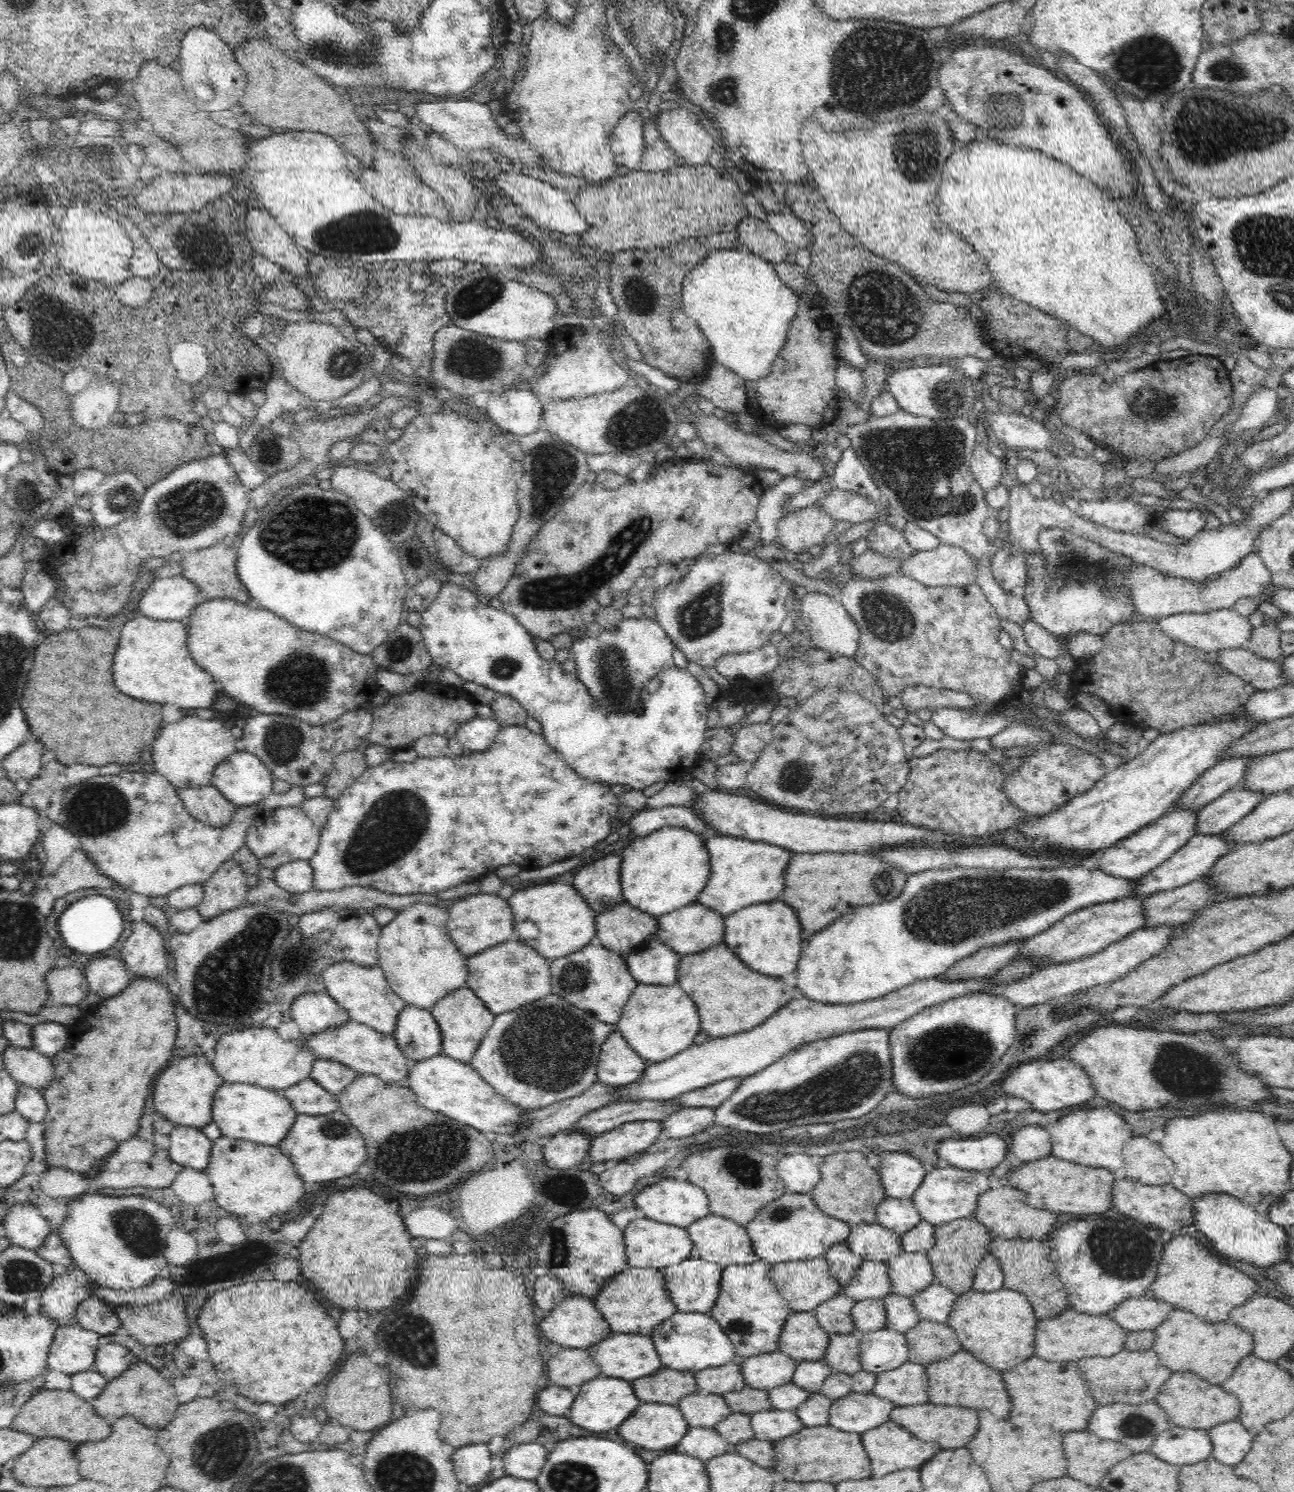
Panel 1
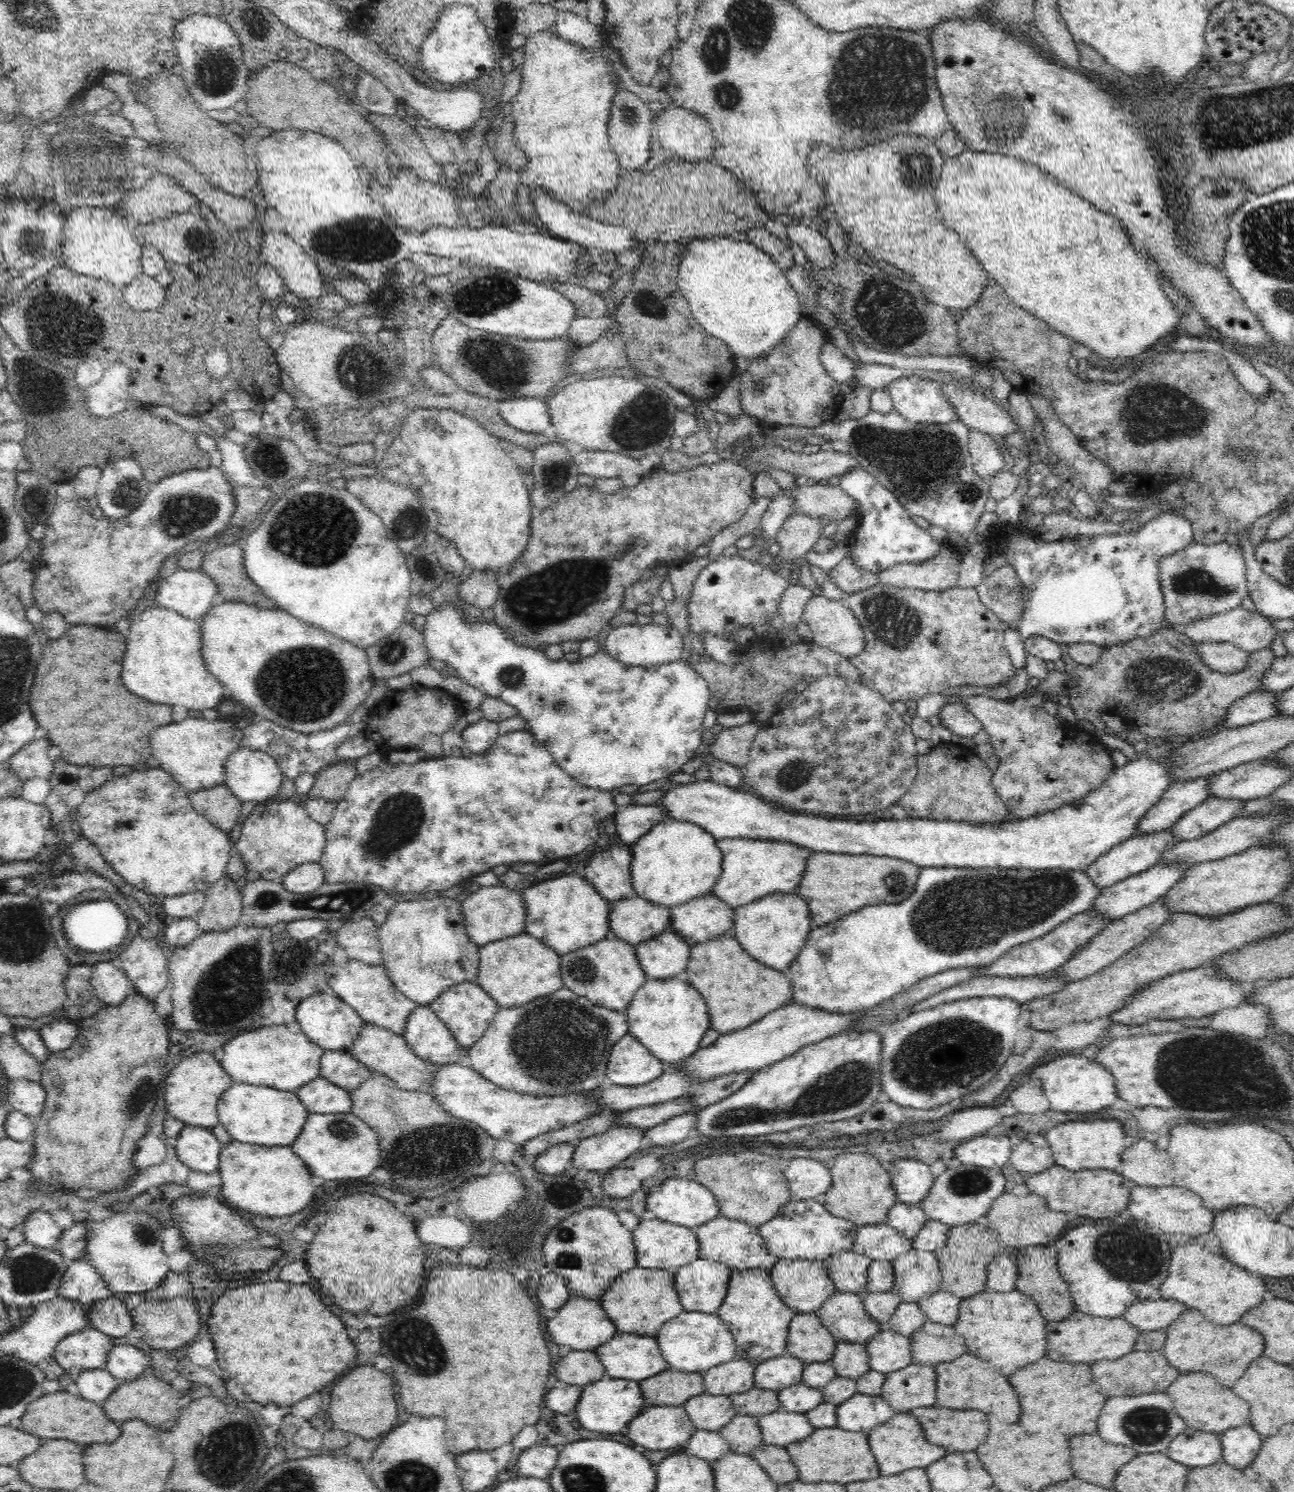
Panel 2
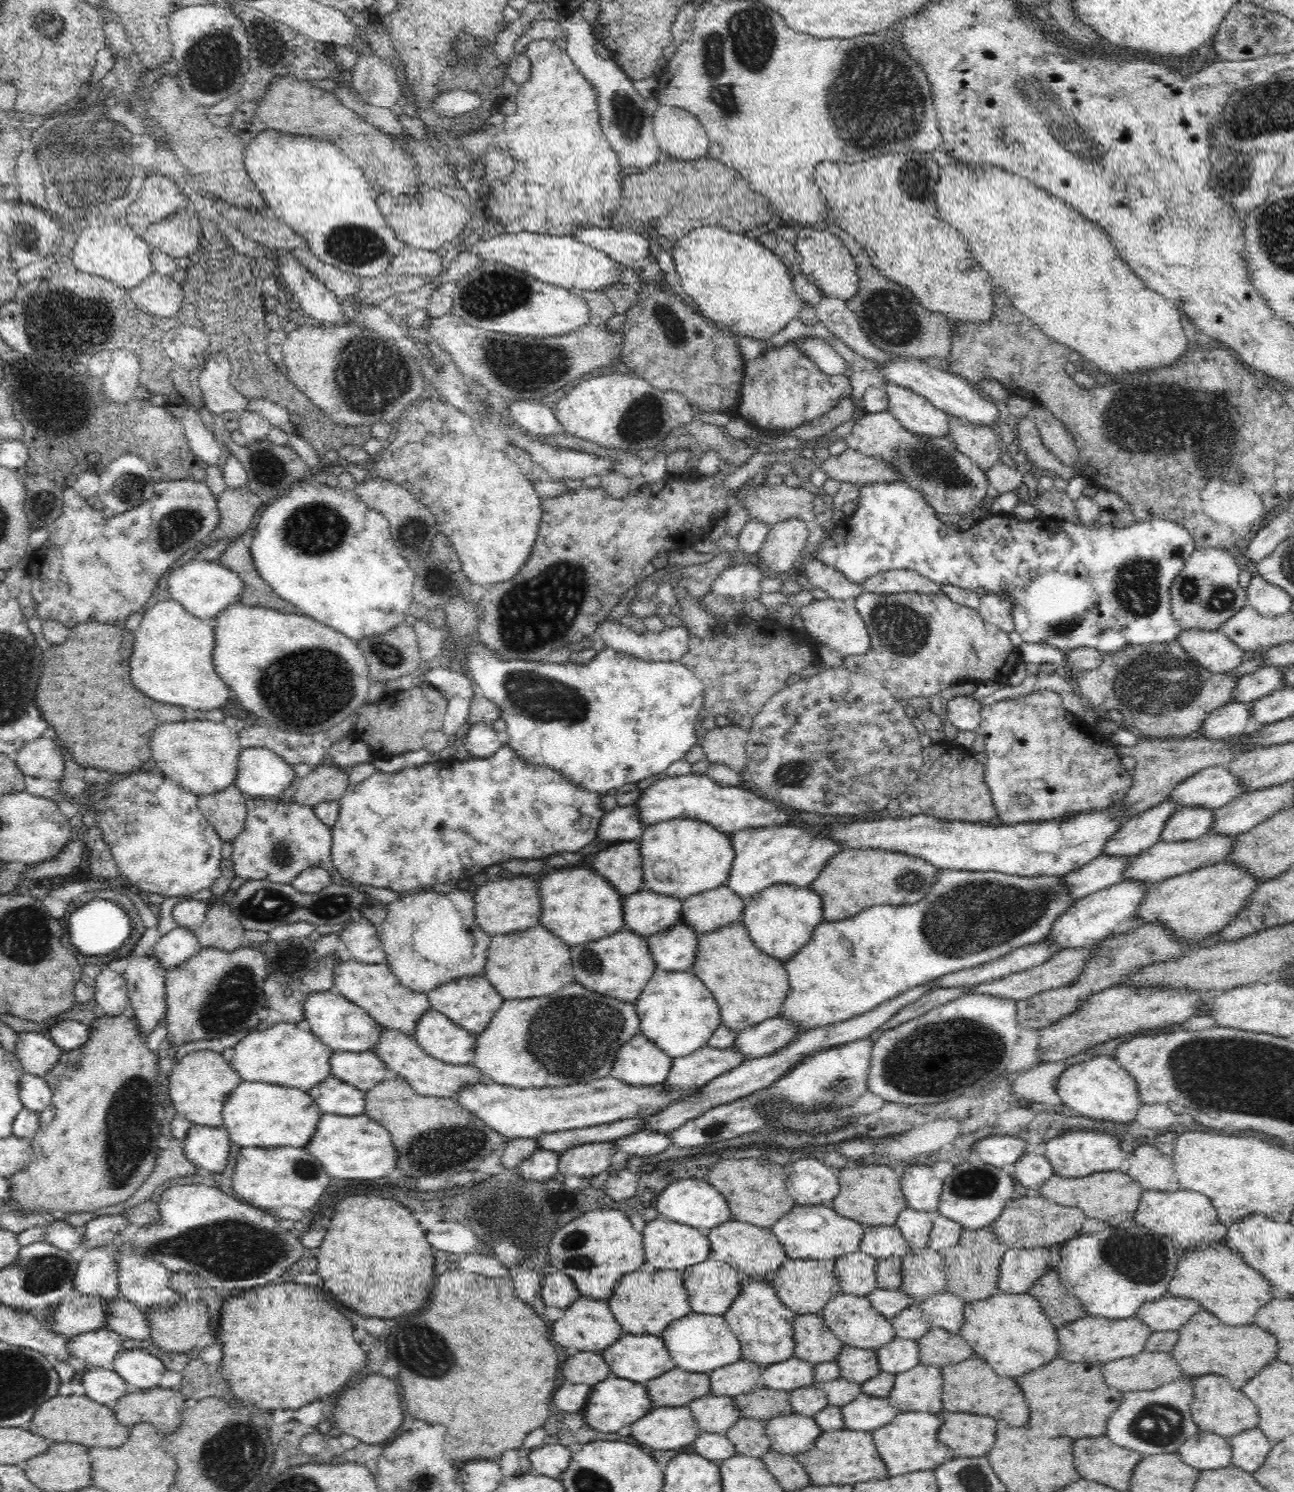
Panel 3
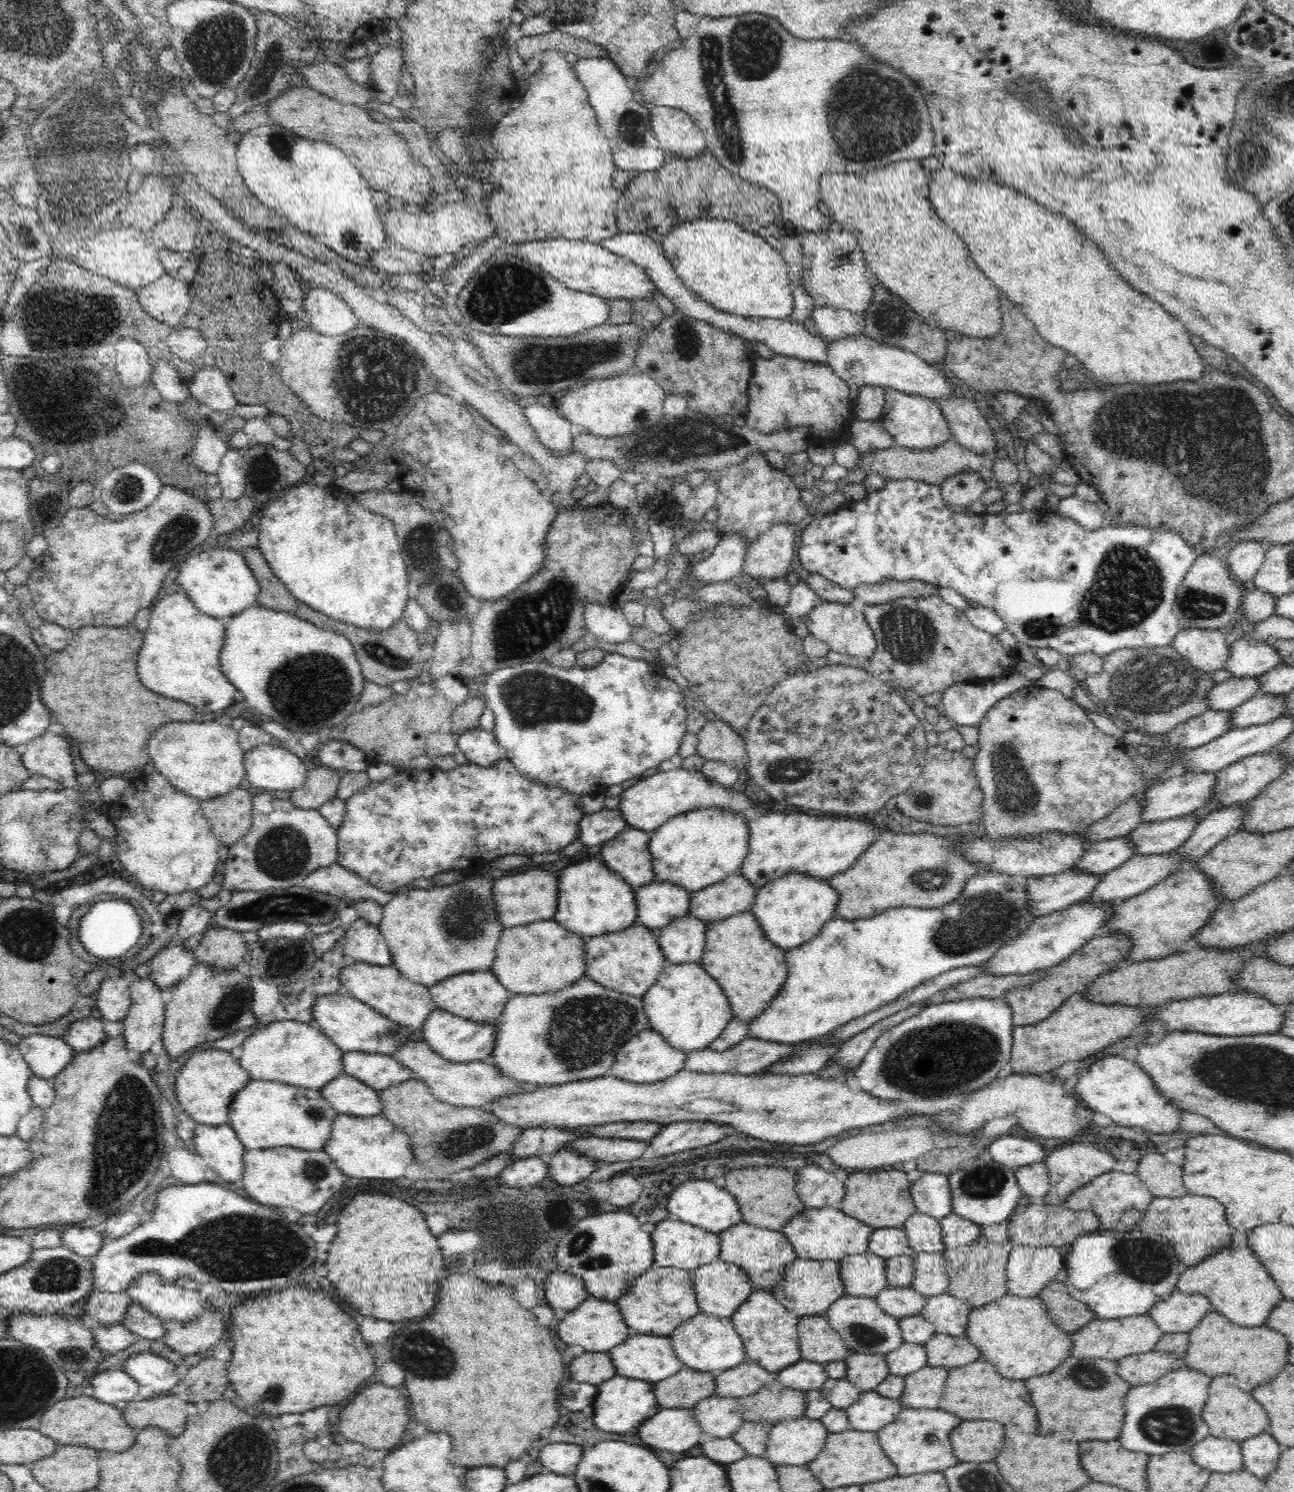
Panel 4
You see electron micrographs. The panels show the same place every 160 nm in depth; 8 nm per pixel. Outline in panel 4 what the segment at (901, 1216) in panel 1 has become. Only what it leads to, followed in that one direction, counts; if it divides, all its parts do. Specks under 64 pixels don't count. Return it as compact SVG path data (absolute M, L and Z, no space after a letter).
M914 1213L905 1220L902 1228L909 1236L910 1247L914 1253L944 1253L942 1229L939 1219L927 1214Z

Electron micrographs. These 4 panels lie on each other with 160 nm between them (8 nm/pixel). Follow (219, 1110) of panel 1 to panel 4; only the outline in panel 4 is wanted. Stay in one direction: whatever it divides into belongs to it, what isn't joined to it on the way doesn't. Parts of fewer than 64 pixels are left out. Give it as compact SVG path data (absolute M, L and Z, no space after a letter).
M251 1080L232 1099L228 1124L248 1150L292 1147L320 1150L328 1144L336 1110L319 1090L272 1080Z

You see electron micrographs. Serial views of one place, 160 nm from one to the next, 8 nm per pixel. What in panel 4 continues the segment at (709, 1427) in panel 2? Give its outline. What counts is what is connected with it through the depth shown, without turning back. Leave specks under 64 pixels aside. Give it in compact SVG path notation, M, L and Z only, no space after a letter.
M710 1397L700 1400L692 1409L703 1432L719 1438L731 1437L745 1421L739 1399Z

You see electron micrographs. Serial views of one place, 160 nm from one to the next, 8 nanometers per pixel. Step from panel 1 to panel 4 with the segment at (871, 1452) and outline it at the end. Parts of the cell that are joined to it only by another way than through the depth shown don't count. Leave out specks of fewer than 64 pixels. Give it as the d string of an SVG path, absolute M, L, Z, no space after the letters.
M904 1408L896 1420L881 1428L877 1434L884 1452L892 1464L896 1464L898 1474L910 1476L920 1472L938 1472L960 1462L950 1446L949 1434L961 1422L959 1416L940 1408Z

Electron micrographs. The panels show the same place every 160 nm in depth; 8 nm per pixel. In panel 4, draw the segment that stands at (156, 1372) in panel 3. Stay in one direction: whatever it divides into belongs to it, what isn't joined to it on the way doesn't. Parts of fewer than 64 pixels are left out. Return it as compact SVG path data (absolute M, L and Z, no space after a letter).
M137 1353L122 1363L122 1370L126 1371L138 1383L138 1394L131 1401L152 1399L156 1395L168 1394L177 1385L182 1374L182 1368L168 1358L150 1354Z

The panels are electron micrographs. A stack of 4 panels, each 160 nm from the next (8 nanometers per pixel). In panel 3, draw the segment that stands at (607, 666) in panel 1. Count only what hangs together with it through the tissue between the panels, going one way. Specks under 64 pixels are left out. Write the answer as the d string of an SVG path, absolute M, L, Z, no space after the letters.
M621 621L600 622L597 630L608 649L626 652L644 661L680 661L688 652L691 636L682 626L664 628L662 632L636 633Z

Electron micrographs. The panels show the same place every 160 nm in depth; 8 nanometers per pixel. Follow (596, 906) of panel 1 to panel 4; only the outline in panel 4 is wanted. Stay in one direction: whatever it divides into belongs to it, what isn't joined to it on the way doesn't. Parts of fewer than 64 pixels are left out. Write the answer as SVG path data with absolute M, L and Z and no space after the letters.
M628 828L601 845L601 859L616 874L619 874L635 891L654 882L652 855L649 849L651 832Z

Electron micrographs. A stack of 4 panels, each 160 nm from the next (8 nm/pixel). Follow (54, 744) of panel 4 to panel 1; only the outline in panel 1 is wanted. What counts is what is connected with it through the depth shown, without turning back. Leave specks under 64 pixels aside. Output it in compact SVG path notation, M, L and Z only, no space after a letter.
M32 740L24 742L24 744L20 745L20 748L10 752L2 761L8 779L14 782L25 779L30 782L36 778L44 768L40 764L42 754L44 754L44 746L40 742L32 742Z

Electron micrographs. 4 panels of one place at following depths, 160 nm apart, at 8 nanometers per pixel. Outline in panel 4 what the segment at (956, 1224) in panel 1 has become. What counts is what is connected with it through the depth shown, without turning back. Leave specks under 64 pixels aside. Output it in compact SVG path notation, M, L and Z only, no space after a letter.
M980 1235L973 1244L966 1247L946 1249L943 1257L949 1276L947 1293L963 1300L971 1308L984 1306L1008 1294L1006 1265L1014 1246L1010 1240L1003 1243L989 1242L984 1235Z

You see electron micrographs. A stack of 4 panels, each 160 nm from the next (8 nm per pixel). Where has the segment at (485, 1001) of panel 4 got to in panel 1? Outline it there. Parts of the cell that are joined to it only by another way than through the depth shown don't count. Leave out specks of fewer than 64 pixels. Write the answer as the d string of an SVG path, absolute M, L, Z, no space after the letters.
M466 986L451 992L441 998L431 1009L436 1022L440 1025L442 1035L443 1055L460 1062L470 1063L472 1056L482 1039L492 1026L495 1014L476 996L476 993Z

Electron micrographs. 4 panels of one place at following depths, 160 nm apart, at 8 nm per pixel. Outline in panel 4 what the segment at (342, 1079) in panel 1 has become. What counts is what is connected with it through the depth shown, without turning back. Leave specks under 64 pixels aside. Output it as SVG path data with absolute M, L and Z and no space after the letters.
M343 1052L343 1072L377 1091L412 1079L409 1068L390 1055Z

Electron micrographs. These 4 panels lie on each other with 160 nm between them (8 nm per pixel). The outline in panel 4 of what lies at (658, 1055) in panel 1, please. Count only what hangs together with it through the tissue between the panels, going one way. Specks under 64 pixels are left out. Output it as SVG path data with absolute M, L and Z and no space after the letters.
M666 961L656 982L644 993L642 999L644 1012L651 1028L659 1032L668 1044L686 1053L708 1047L720 1036L728 1022L733 1019L732 1010L730 1010L731 1004L728 1004L727 996L724 996L722 987L704 970L700 962L672 964Z

